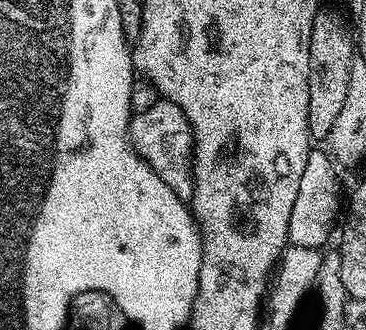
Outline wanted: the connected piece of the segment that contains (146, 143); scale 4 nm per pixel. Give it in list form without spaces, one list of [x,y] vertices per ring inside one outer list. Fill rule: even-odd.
[[[158,97],[151,108],[133,114],[129,119],[129,143],[133,151],[175,192],[189,200],[193,197],[193,126],[179,104]]]

